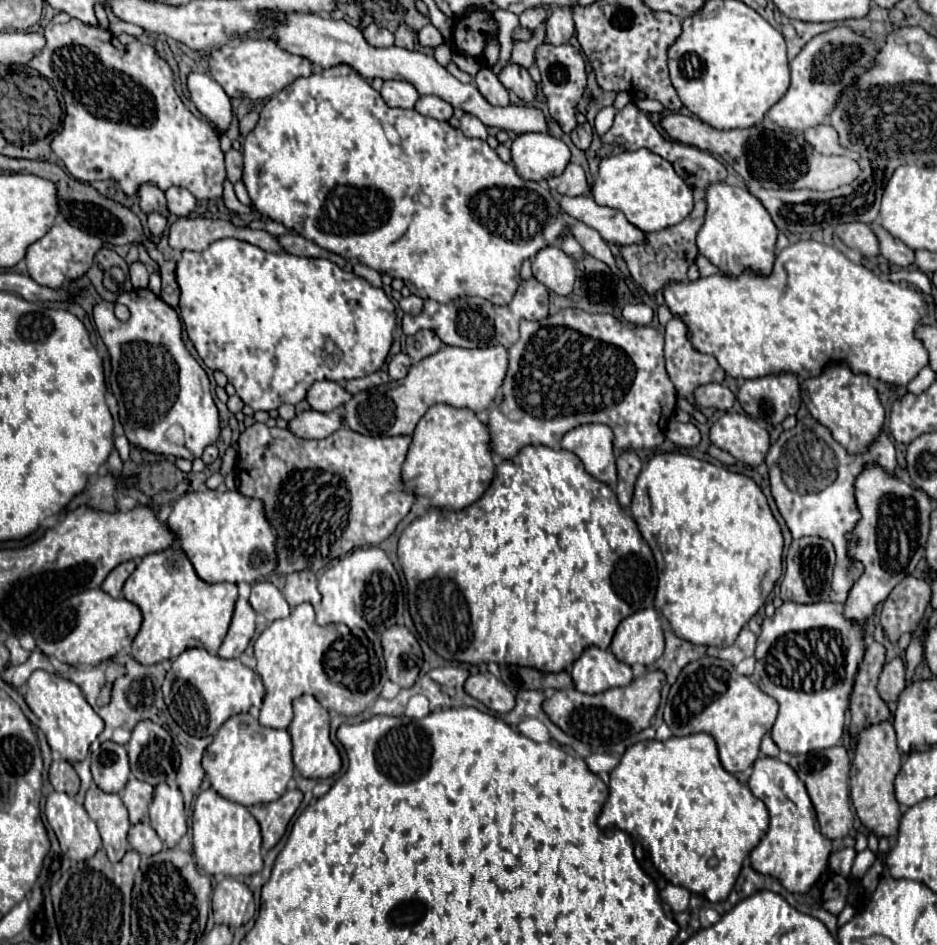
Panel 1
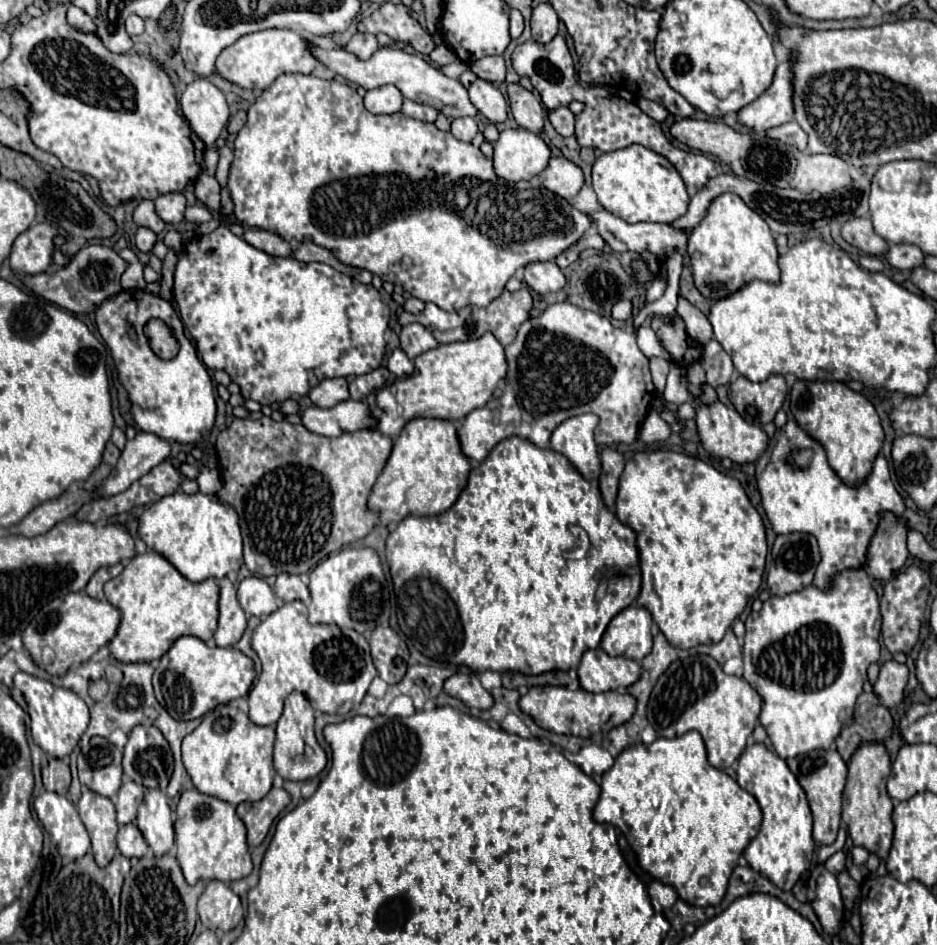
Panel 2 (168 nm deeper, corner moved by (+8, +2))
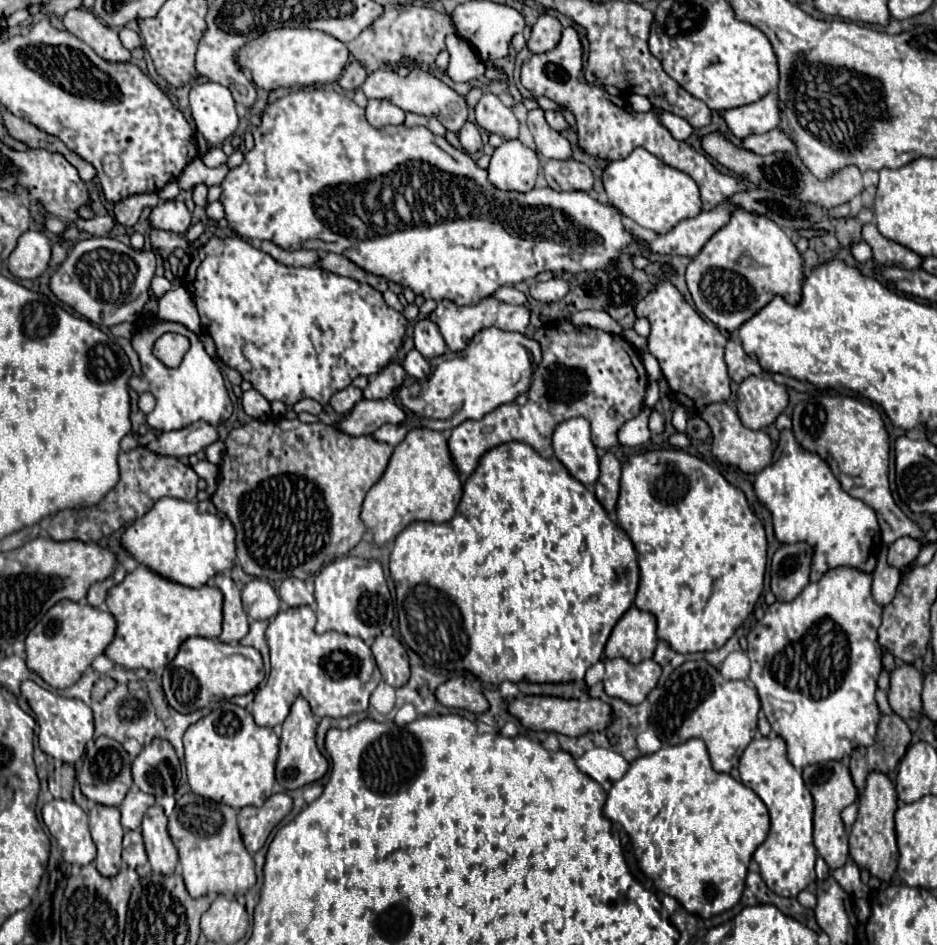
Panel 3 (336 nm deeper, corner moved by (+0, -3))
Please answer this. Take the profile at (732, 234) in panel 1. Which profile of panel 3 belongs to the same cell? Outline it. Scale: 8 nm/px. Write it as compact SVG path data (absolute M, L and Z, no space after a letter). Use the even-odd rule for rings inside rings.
M735 210L729 224L715 232L689 262L685 280L697 310L715 326L737 332L745 320L751 320L775 296L781 296L787 304L801 302L801 284L805 280L803 256L789 234L777 228L773 220Z

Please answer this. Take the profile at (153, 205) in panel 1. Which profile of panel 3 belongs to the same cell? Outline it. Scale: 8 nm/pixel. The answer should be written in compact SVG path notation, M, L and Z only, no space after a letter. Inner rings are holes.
M151 230L151 246L161 254L165 264L175 248L183 248L186 254L190 254L192 248L191 243L187 243L179 234L165 230Z

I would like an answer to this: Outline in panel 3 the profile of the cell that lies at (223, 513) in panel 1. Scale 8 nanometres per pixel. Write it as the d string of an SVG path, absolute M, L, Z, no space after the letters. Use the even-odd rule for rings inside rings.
M161 498L121 536L121 546L151 572L191 588L201 588L217 572L231 570L235 560L235 530L209 502Z

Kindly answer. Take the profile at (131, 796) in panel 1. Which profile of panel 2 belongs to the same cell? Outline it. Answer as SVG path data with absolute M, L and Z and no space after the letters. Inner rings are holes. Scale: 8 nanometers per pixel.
M125 779L125 783L119 789L117 801L115 801L115 809L117 809L117 821L121 825L125 823L133 823L137 817L137 809L143 801L143 787L133 783L131 779Z

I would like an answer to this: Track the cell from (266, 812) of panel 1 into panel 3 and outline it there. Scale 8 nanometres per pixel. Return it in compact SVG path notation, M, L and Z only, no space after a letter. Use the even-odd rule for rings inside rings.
M273 794L261 808L245 806L239 810L239 832L249 854L255 854L267 840L269 832L291 812L289 794Z

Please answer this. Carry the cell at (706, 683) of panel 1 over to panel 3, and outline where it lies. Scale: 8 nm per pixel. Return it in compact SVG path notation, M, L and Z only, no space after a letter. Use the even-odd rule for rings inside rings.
M693 660L685 662L679 666L669 680L663 684L663 692L657 698L657 702L651 706L651 716L649 716L649 726L655 730L657 738L663 744L681 744L691 738L701 738L707 746L711 764L717 772L729 772L733 766L737 766L743 750L749 746L757 732L757 714L759 714L759 698L757 692L751 684L741 682L741 680L725 680L719 670L715 670L709 662L705 660Z

